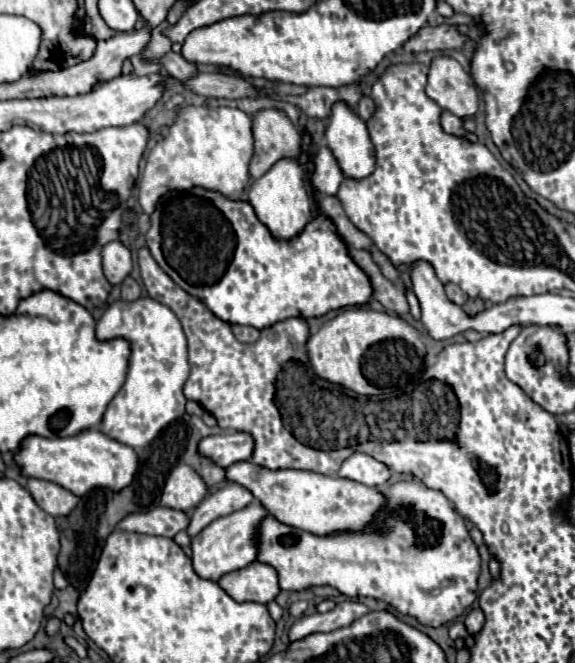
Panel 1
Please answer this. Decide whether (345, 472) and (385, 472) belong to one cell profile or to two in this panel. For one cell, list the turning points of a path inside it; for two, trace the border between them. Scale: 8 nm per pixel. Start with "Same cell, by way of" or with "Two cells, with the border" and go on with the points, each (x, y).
Same cell, by way of (358, 460), (377, 477)

